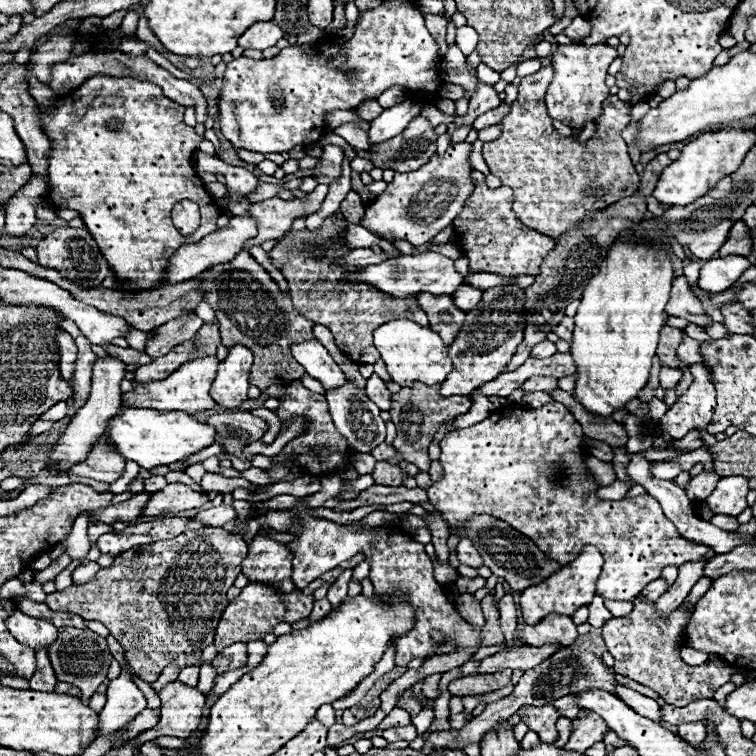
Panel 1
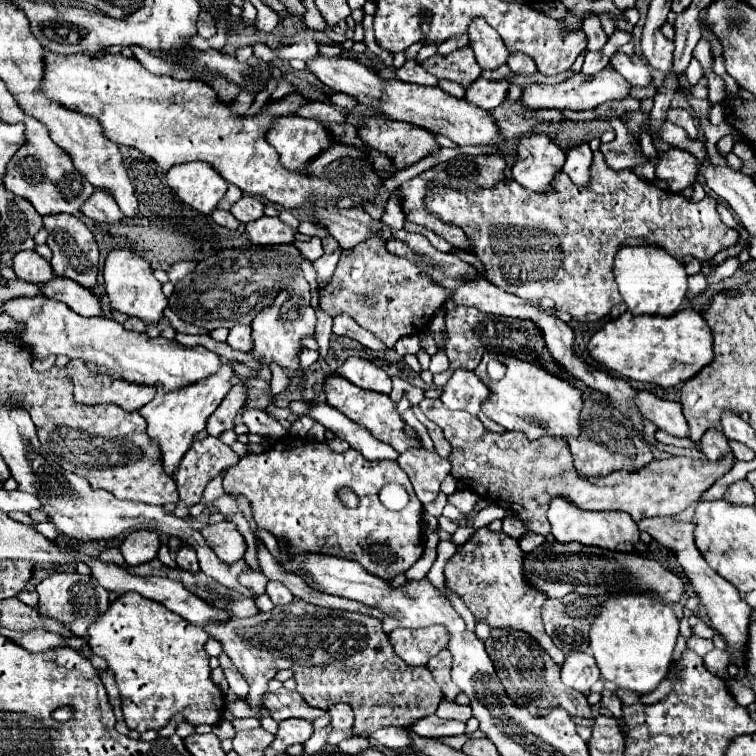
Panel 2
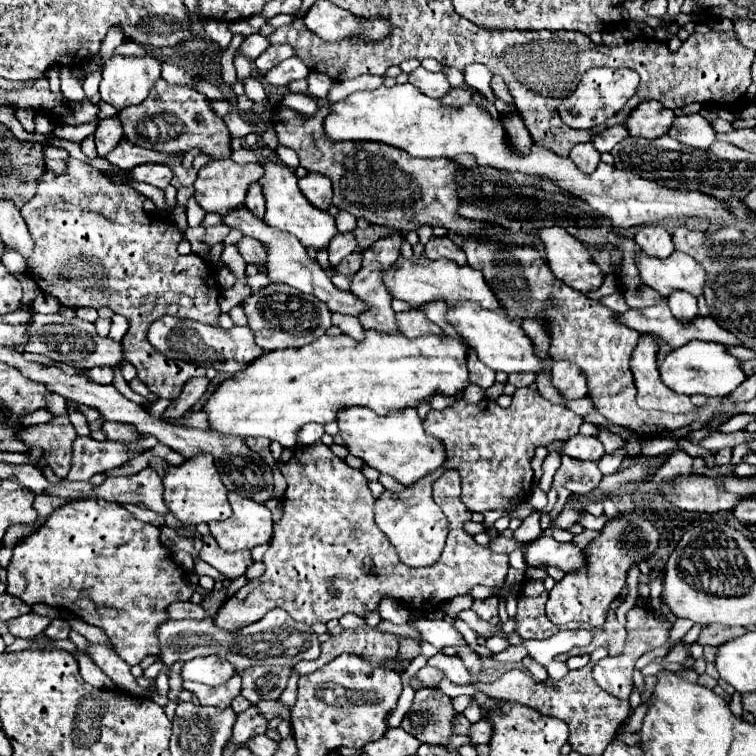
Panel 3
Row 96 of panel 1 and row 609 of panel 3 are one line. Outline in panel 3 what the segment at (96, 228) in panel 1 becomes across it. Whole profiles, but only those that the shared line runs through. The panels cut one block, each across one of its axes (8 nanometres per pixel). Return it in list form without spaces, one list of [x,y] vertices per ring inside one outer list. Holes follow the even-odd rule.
[[[86,498],[56,508],[40,530],[14,548],[14,556],[8,566],[8,594],[30,606],[46,604],[52,608],[66,608],[80,616],[86,624],[104,628],[114,652],[126,664],[134,666],[146,656],[160,654],[156,628],[168,620],[166,608],[174,602],[188,602],[194,588],[188,584],[186,572],[160,542],[160,528],[140,522],[116,502]]]

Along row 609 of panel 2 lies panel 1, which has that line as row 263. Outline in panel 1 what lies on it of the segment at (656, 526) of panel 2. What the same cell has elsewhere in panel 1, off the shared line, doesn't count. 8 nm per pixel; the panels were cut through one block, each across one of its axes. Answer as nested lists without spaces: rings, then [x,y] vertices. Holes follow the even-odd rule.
[[[726,256],[726,258],[710,258],[700,268],[698,286],[706,292],[718,294],[728,290],[744,270],[748,270],[752,264],[744,256]]]

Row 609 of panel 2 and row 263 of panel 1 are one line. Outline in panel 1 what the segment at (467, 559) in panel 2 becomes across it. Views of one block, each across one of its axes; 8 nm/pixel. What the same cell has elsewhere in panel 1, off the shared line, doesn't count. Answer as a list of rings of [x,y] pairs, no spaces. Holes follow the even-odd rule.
[[[472,170],[470,178],[474,182],[474,190],[468,196],[460,216],[456,216],[456,220],[452,222],[460,254],[470,262],[468,272],[492,272],[500,276],[536,276],[540,272],[544,256],[554,248],[556,242],[540,232],[534,232],[516,218],[516,214],[512,212],[510,188],[500,186],[496,190],[490,190],[484,184],[484,174],[478,170]]]

